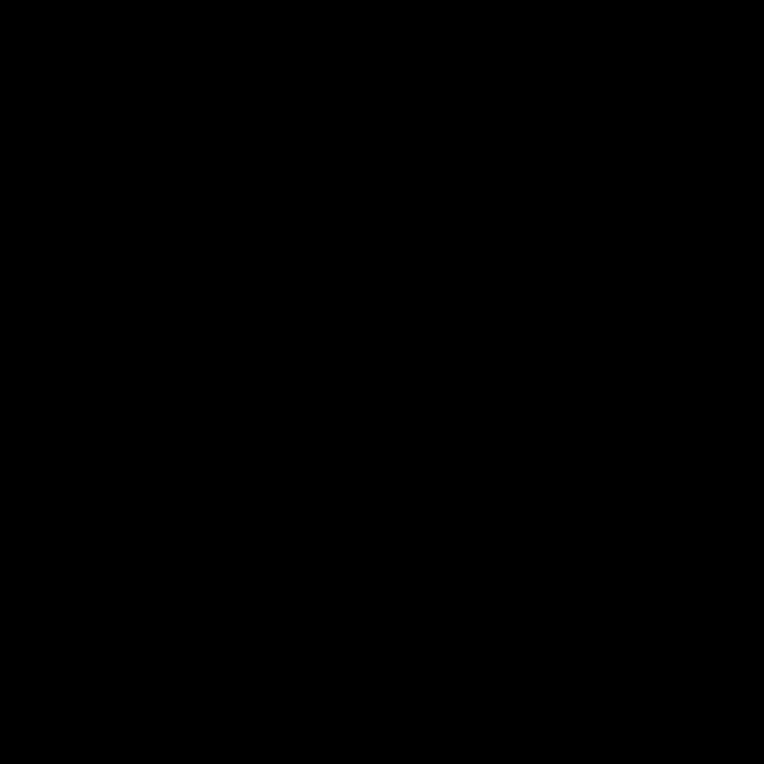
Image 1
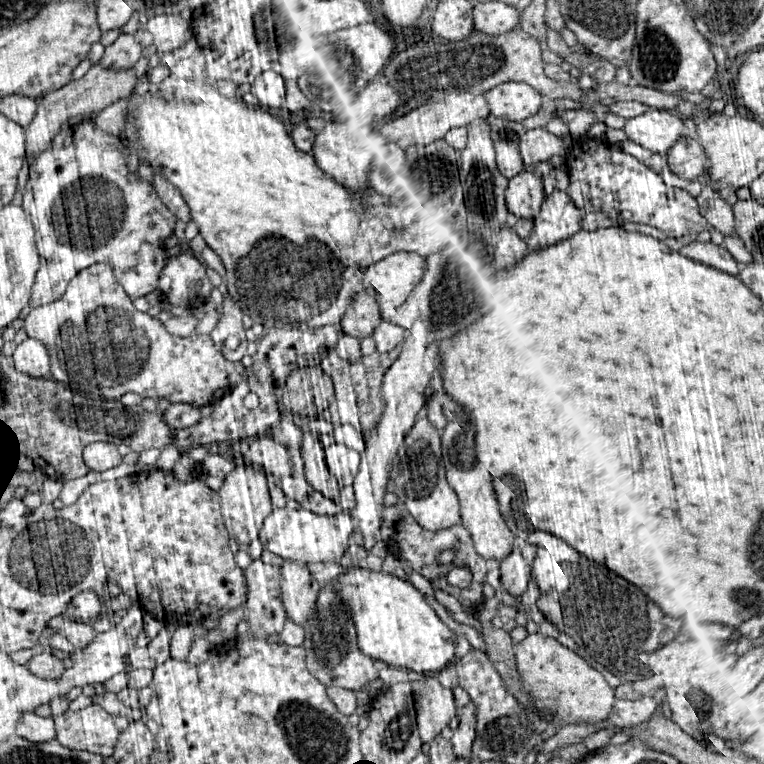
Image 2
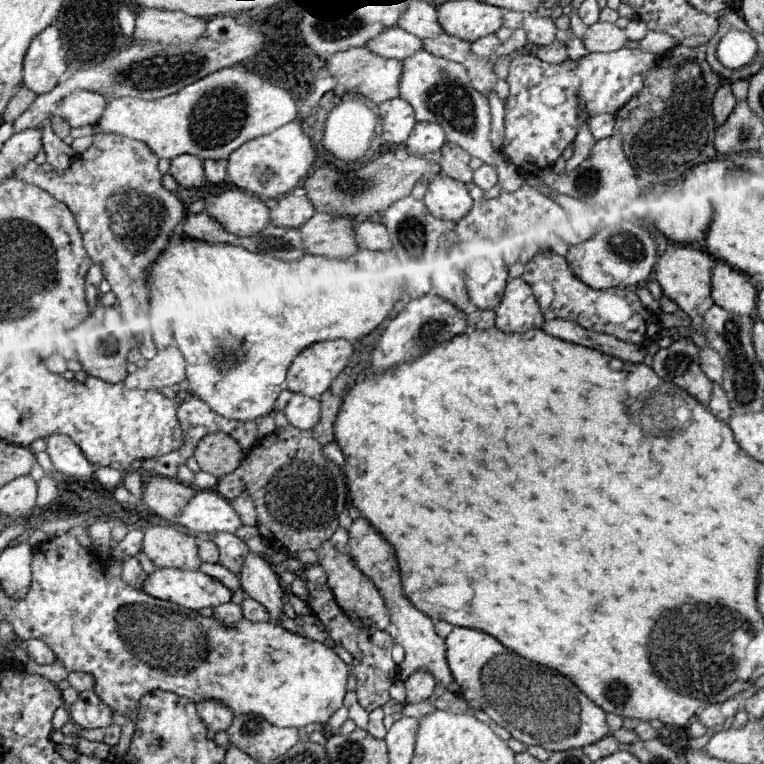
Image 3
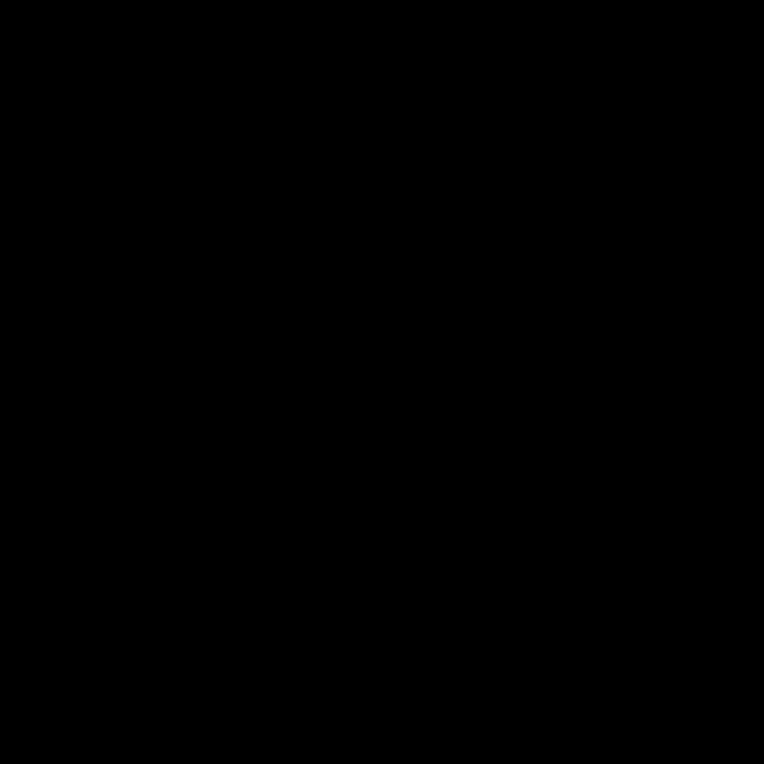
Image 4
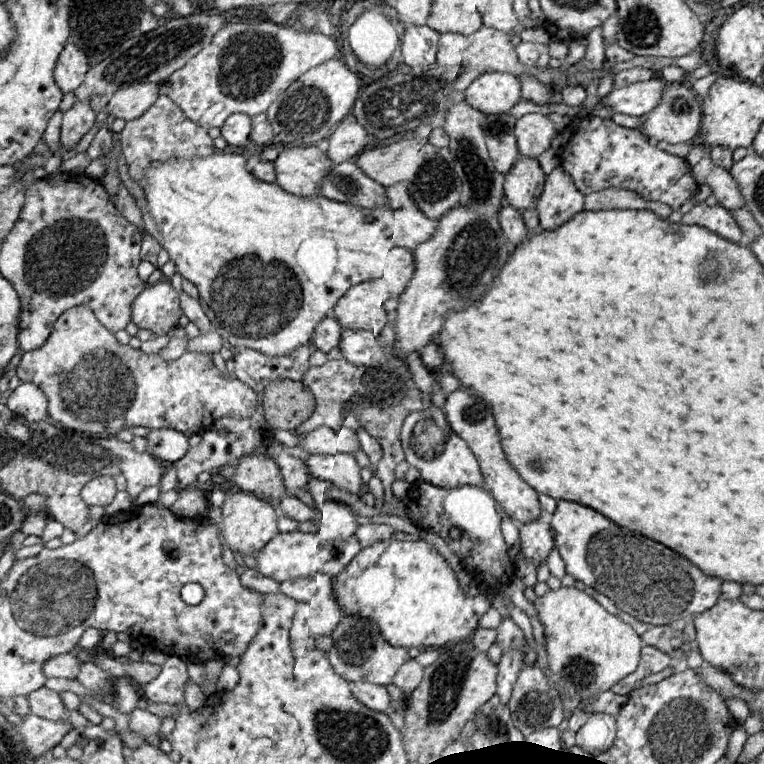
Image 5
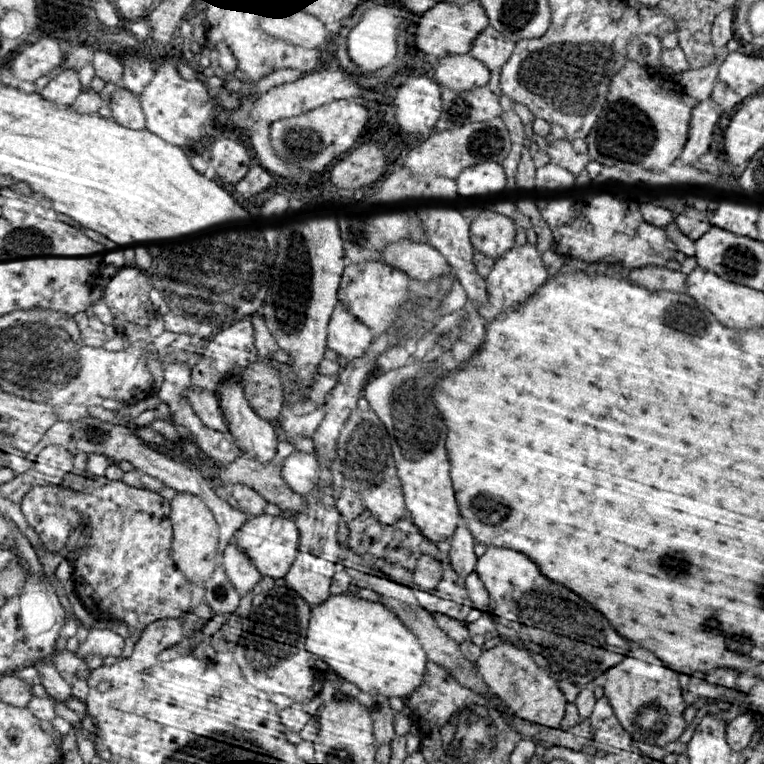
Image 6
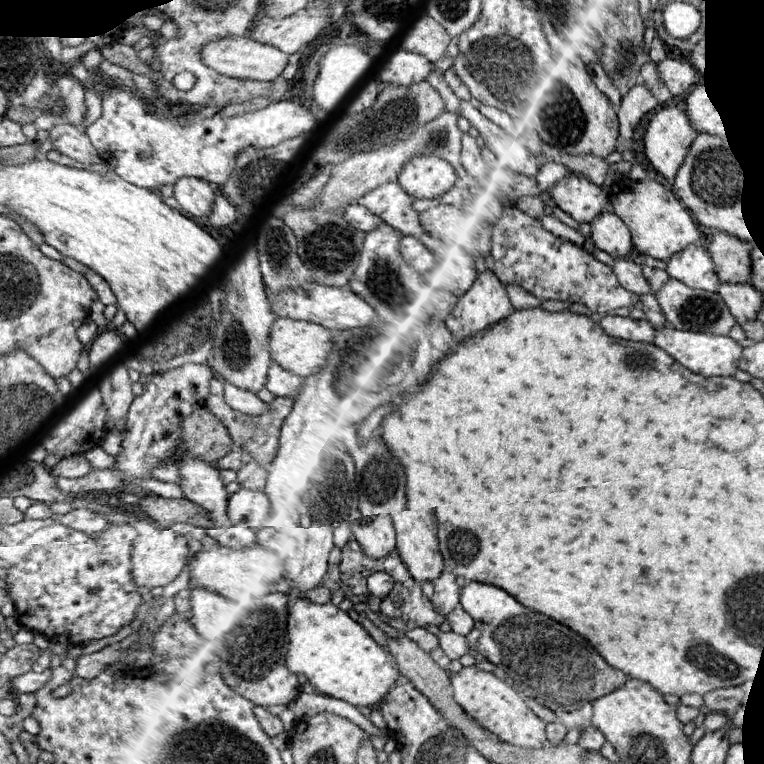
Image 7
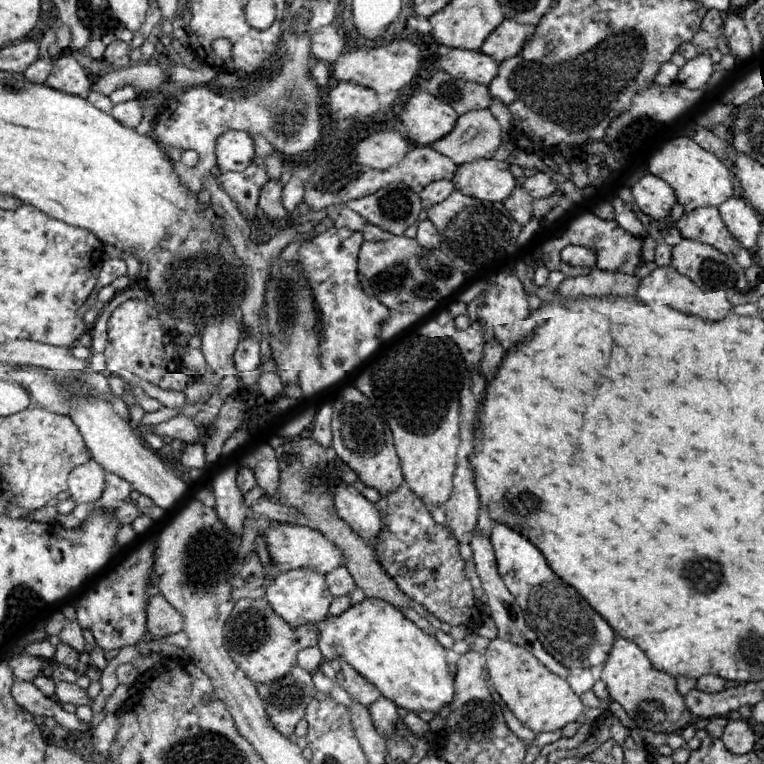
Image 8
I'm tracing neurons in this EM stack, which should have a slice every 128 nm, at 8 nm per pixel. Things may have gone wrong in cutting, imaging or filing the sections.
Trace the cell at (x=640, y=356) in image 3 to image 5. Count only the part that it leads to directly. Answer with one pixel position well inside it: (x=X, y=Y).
(x=613, y=198)

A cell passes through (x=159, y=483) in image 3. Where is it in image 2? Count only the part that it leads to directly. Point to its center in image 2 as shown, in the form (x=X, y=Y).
(x=265, y=451)

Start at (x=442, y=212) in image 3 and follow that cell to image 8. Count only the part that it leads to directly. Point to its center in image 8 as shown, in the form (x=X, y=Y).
(x=489, y=180)

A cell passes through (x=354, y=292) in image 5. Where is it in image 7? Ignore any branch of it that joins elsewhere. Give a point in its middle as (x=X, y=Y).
(x=298, y=347)

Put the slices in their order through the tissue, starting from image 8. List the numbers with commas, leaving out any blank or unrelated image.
8, 6, 7, 2, 5, 3

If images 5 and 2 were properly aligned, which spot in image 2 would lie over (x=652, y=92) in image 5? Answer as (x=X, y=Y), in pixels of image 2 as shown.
(x=656, y=121)

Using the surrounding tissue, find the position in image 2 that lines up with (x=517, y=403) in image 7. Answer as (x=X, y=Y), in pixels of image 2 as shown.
(x=587, y=326)

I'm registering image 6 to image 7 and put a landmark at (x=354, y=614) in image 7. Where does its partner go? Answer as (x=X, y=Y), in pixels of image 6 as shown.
(x=370, y=596)

